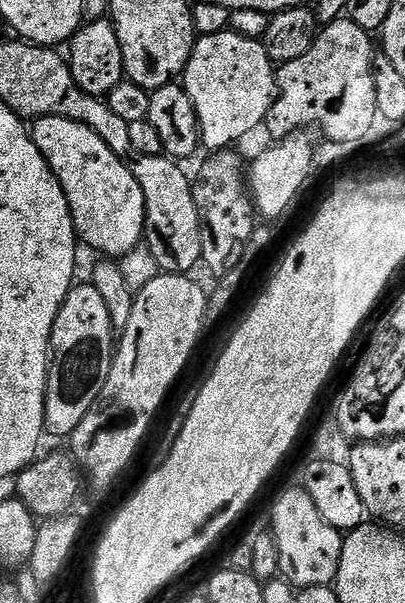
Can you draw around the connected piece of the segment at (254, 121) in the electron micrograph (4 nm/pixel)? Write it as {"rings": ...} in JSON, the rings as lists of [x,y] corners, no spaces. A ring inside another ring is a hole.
{"rings":[[[233,31],[201,36],[184,71],[184,87],[191,98],[201,130],[201,145],[217,152],[233,147],[245,134],[265,123],[276,97],[276,66],[257,38],[245,38]]]}

